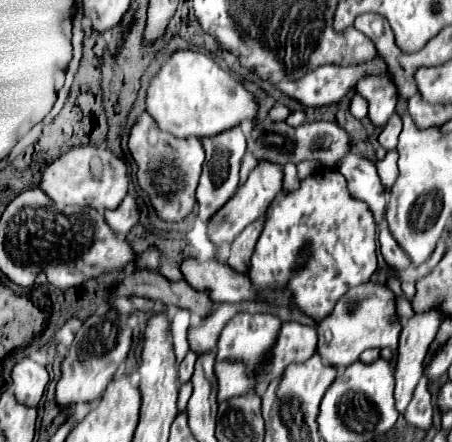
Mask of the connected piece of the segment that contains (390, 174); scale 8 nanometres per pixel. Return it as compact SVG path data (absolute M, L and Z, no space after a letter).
M387 151L387 155L377 161L377 171L379 171L379 177L385 185L385 189L389 191L389 187L395 183L397 179L397 151Z

